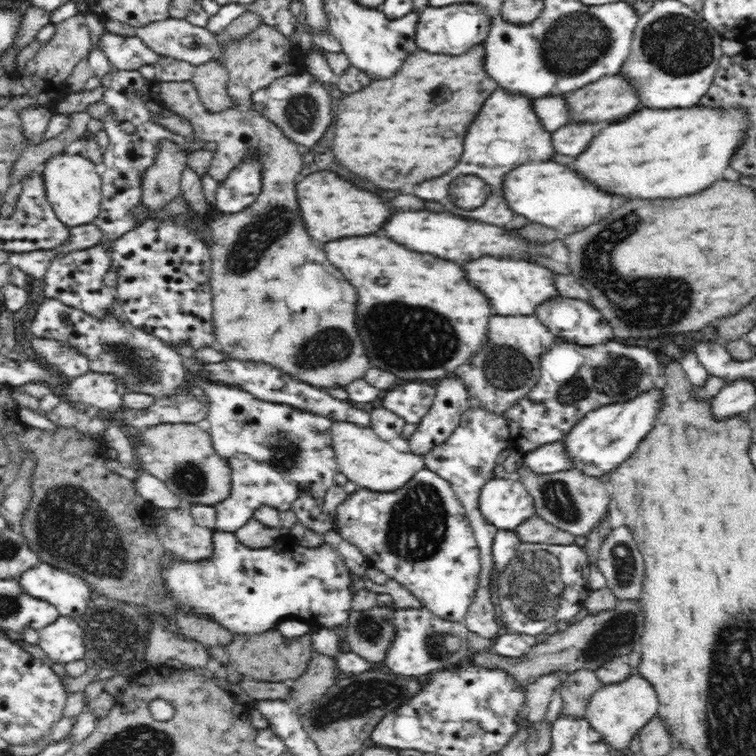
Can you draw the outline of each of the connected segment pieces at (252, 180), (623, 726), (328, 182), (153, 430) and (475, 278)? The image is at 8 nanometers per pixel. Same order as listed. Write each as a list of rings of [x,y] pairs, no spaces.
[[[252,159],[234,168],[228,177],[218,181],[218,188],[212,198],[214,210],[225,215],[235,215],[246,210],[260,191],[259,164]]]
[[[638,670],[630,672],[620,682],[604,684],[590,697],[585,714],[585,719],[607,740],[614,749],[626,749],[633,736],[652,718],[659,714],[660,701],[654,685],[639,673]]]
[[[330,172],[310,174],[296,183],[294,190],[296,190],[296,200],[298,200],[298,208],[300,208],[300,216],[306,226],[306,232],[310,234],[310,238],[320,242],[376,232],[390,214],[390,210],[380,202],[378,196],[366,190],[354,188],[352,184],[348,184],[346,180]]]
[[[162,423],[140,430],[134,442],[138,462],[146,472],[159,478],[183,502],[216,506],[231,493],[231,470],[218,456],[210,435],[194,423]]]
[[[480,256],[464,262],[466,280],[486,296],[492,314],[500,317],[520,314],[534,314],[534,308],[557,292],[552,285],[553,272],[534,263],[518,258],[496,258],[496,256]]]

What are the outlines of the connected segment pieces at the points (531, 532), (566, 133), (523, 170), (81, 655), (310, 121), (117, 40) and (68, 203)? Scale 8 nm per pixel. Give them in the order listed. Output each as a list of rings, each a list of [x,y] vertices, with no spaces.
[[[532,517],[514,530],[520,543],[567,545],[575,544],[576,538],[569,532],[559,530],[542,518]]]
[[[566,124],[552,134],[552,148],[562,156],[578,156],[582,148],[588,146],[592,136],[594,128],[588,124]]]
[[[529,162],[514,168],[503,177],[502,197],[512,214],[557,230],[560,236],[602,220],[617,205],[612,204],[610,196],[598,194],[598,190],[582,182],[570,168],[556,162]]]
[[[60,614],[54,622],[39,632],[40,649],[54,663],[85,659],[85,642],[79,616]]]
[[[302,72],[278,78],[266,90],[254,94],[252,101],[262,106],[263,113],[276,122],[288,138],[292,138],[303,150],[308,150],[318,142],[332,121],[332,93],[332,87],[317,81],[310,73]]]
[[[106,30],[99,35],[97,47],[113,69],[120,71],[139,70],[142,66],[154,65],[160,58],[140,38],[122,37]]]
[[[58,153],[46,160],[41,173],[46,198],[58,218],[70,227],[93,222],[100,214],[102,202],[102,178],[96,173],[96,165],[85,155]]]

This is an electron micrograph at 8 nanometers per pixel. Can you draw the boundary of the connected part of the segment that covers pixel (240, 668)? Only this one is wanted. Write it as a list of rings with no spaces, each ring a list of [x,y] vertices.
[[[275,628],[253,637],[240,635],[227,646],[228,648],[210,649],[210,655],[213,660],[222,661],[224,665],[237,668],[237,672],[249,675],[250,679],[271,683],[292,682],[299,679],[312,662],[316,653],[313,646],[314,638],[313,633],[306,633],[294,639],[286,638]]]

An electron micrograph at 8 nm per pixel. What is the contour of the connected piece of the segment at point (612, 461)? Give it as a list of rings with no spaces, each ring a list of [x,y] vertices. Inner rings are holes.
[[[659,387],[658,390],[641,394],[630,402],[602,406],[582,417],[561,441],[562,452],[566,453],[566,461],[570,461],[570,468],[597,479],[616,470],[630,458],[640,440],[650,432],[660,394]]]

